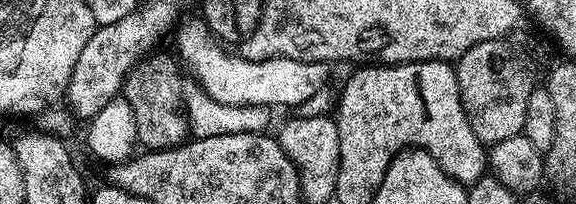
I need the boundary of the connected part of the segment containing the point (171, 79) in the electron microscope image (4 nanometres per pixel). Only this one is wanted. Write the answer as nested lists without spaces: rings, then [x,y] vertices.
[[[148,56],[134,65],[123,81],[122,97],[133,107],[133,119],[137,123],[138,144],[144,150],[173,149],[188,140],[188,114],[183,99],[183,81],[178,77],[176,58]]]

